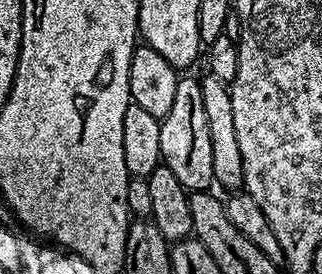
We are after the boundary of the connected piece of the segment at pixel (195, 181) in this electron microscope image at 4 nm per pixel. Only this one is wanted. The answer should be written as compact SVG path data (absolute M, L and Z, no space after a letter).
M184 74L180 76L178 91L174 93L174 103L170 105L170 114L160 121L162 130L163 167L174 173L174 178L182 182L189 193L208 192L214 184L214 157L210 150L210 126L206 122L206 105L202 103L202 90L197 77Z

